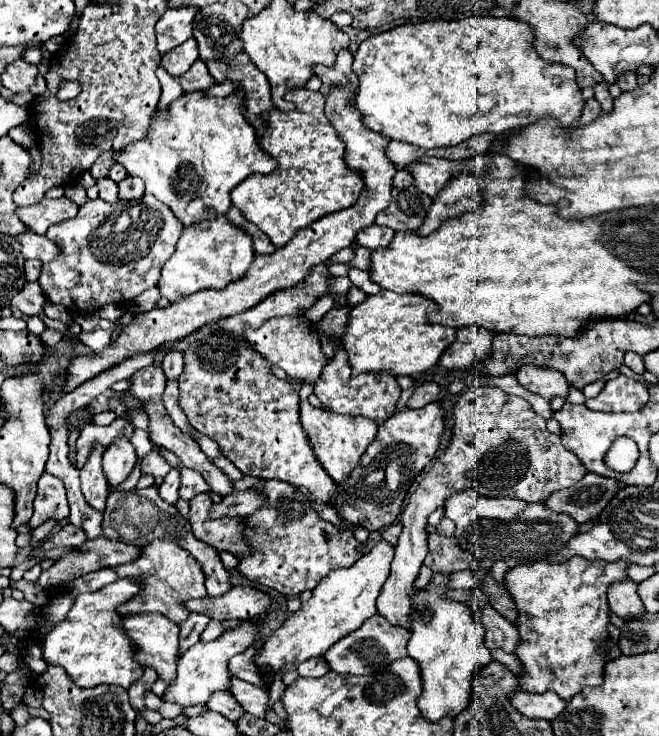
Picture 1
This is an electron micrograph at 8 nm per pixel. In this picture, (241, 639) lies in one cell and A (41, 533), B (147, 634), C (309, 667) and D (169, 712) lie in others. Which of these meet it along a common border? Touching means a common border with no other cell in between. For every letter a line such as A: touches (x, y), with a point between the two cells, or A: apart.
A: apart
B: touches (176, 670)
C: apart
D: touches (175, 702)

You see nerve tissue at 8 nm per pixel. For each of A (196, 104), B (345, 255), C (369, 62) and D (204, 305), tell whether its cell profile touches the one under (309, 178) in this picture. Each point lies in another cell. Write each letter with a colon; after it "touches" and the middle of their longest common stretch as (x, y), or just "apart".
A: touches (256, 172)
B: apart
C: apart
D: touches (346, 165)

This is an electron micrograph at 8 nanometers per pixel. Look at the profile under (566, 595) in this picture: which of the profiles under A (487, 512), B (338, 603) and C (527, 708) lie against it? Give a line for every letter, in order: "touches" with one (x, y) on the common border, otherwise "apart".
A: touches (529, 562)
B: apart
C: touches (544, 692)

